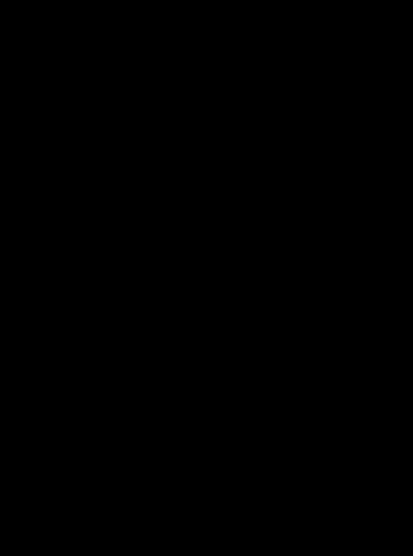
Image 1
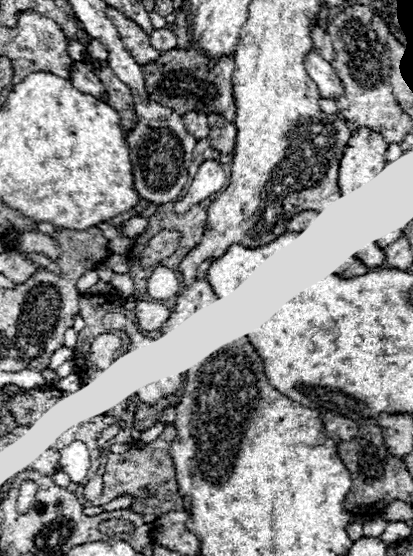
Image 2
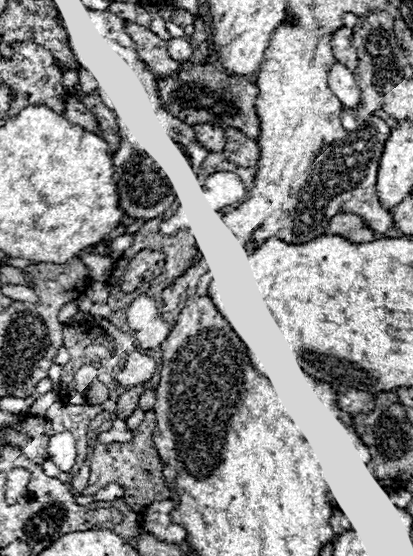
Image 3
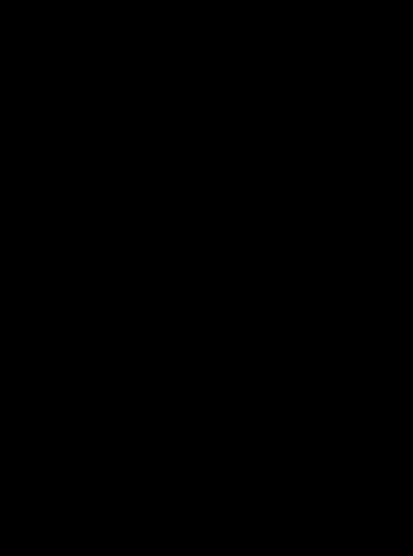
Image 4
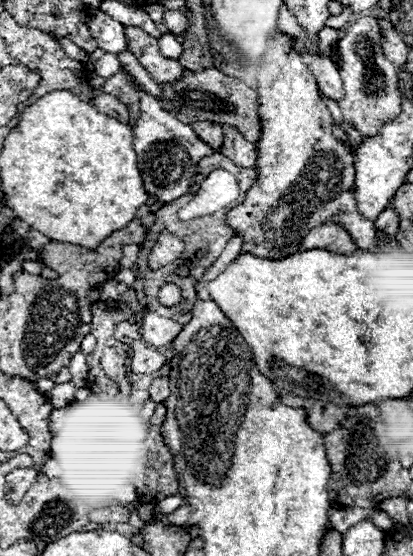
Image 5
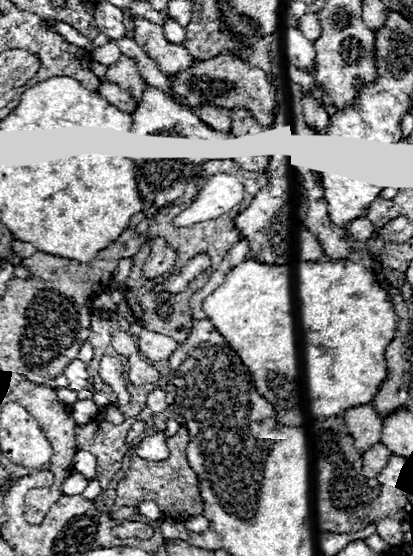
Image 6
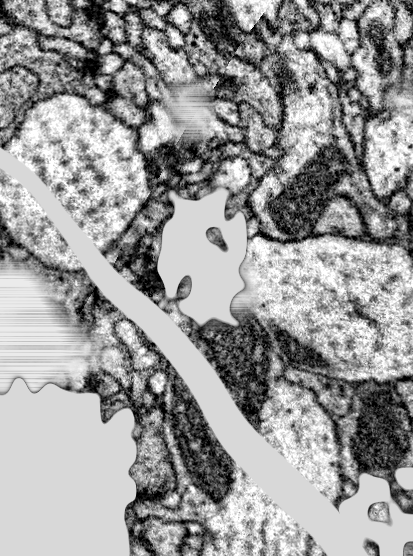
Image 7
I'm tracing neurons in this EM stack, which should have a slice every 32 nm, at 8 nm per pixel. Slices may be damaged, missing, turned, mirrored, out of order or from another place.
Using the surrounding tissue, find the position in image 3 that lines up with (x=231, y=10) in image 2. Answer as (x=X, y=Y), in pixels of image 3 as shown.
(x=252, y=34)

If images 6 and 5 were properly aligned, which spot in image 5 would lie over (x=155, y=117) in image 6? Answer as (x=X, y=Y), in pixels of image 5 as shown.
(x=154, y=130)

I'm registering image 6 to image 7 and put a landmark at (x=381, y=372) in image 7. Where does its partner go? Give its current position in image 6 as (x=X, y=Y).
(x=330, y=402)

